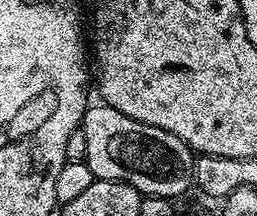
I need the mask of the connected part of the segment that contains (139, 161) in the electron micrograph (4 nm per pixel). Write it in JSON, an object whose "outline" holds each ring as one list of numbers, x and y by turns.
{"outline":[[104,103,90,104,81,120,83,135,87,139,85,164,91,167,98,181,122,181,150,197,178,199,195,181,195,154,179,135,163,131,163,127,151,127,151,123,139,123,123,111]]}

